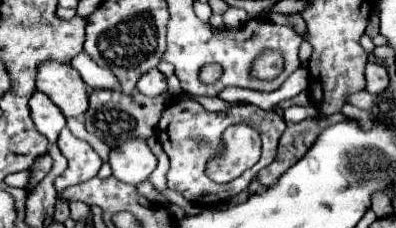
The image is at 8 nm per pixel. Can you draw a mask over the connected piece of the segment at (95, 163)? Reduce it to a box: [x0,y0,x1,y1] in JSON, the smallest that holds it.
[53,128,103,196]

